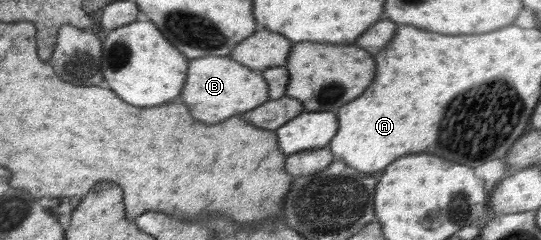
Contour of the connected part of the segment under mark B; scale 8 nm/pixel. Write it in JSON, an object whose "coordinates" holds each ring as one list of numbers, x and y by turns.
{"coordinates":[[207,56,207,58,191,60,187,72,187,84,181,92,181,98,197,120,205,124,217,124,225,118,253,110,259,104,267,102,269,100,267,88,269,85,261,74,241,66,229,56]]}

